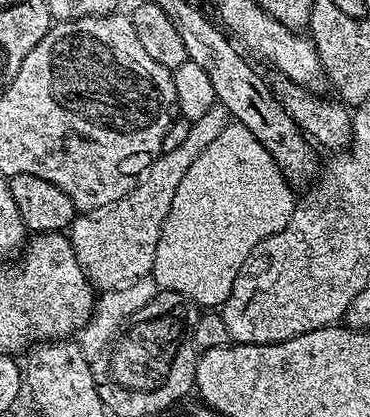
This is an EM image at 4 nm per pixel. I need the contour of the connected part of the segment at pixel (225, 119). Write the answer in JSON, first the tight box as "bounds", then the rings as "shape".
{"bounds":[68,102,232,292],"shape":[[[215,102],[212,110],[208,110],[208,114],[190,121],[190,129],[184,137],[184,142],[180,142],[180,146],[176,146],[176,150],[161,152],[152,162],[152,166],[148,166],[148,170],[144,170],[138,177],[133,190],[124,194],[124,198],[120,198],[108,206],[100,206],[100,210],[75,215],[74,223],[68,229],[70,245],[95,289],[108,292],[113,288],[136,282],[136,278],[144,278],[153,273],[156,246],[160,246],[160,234],[164,230],[168,210],[172,210],[172,198],[176,198],[176,190],[180,187],[180,181],[184,178],[184,174],[188,174],[188,166],[192,166],[192,162],[196,162],[196,158],[200,158],[200,154],[204,154],[204,150],[208,150],[208,146],[212,142],[216,142],[216,138],[220,138],[220,134],[224,134],[224,130],[230,123],[232,123],[230,112],[224,105]]]}

